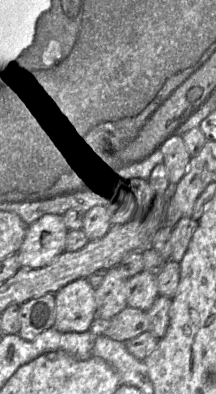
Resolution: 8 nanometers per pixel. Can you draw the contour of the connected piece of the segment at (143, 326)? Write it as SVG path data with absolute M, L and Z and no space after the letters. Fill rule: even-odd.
M126 306L109 323L102 333L109 338L125 342L148 331L150 322L147 313L141 309Z

